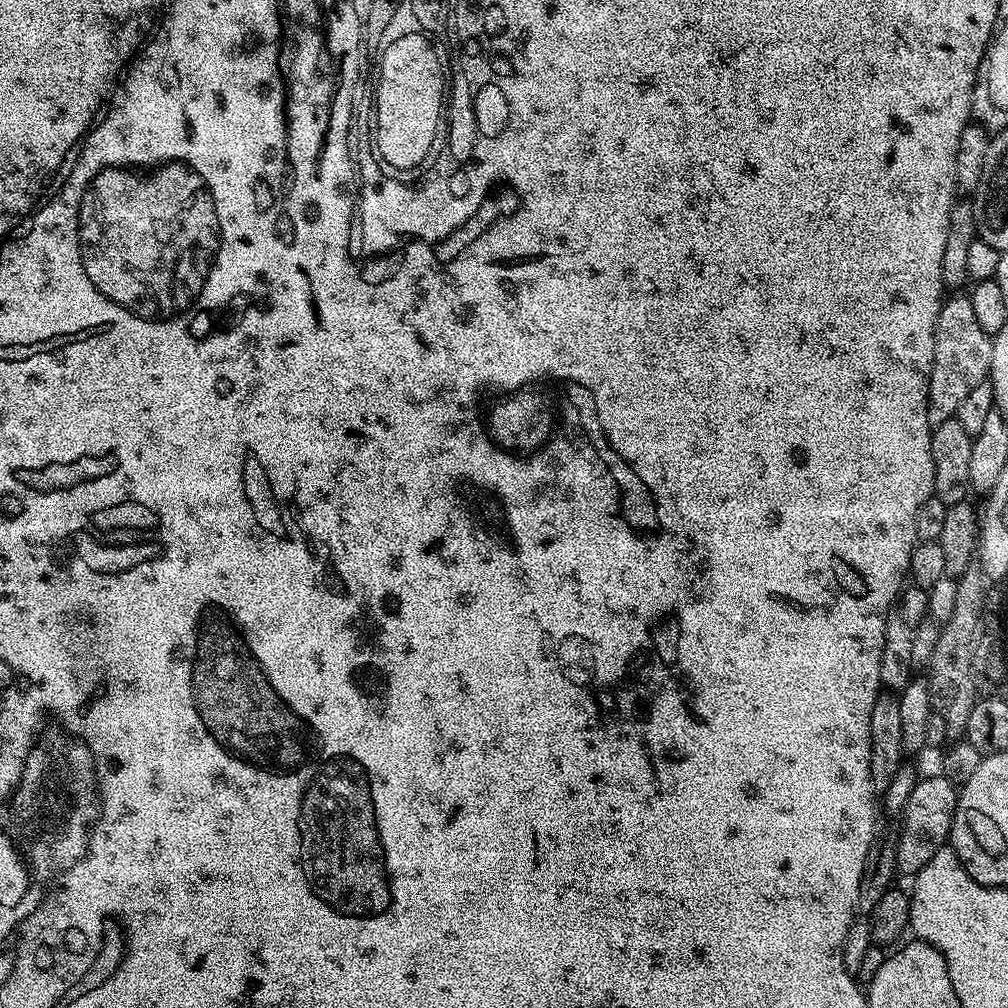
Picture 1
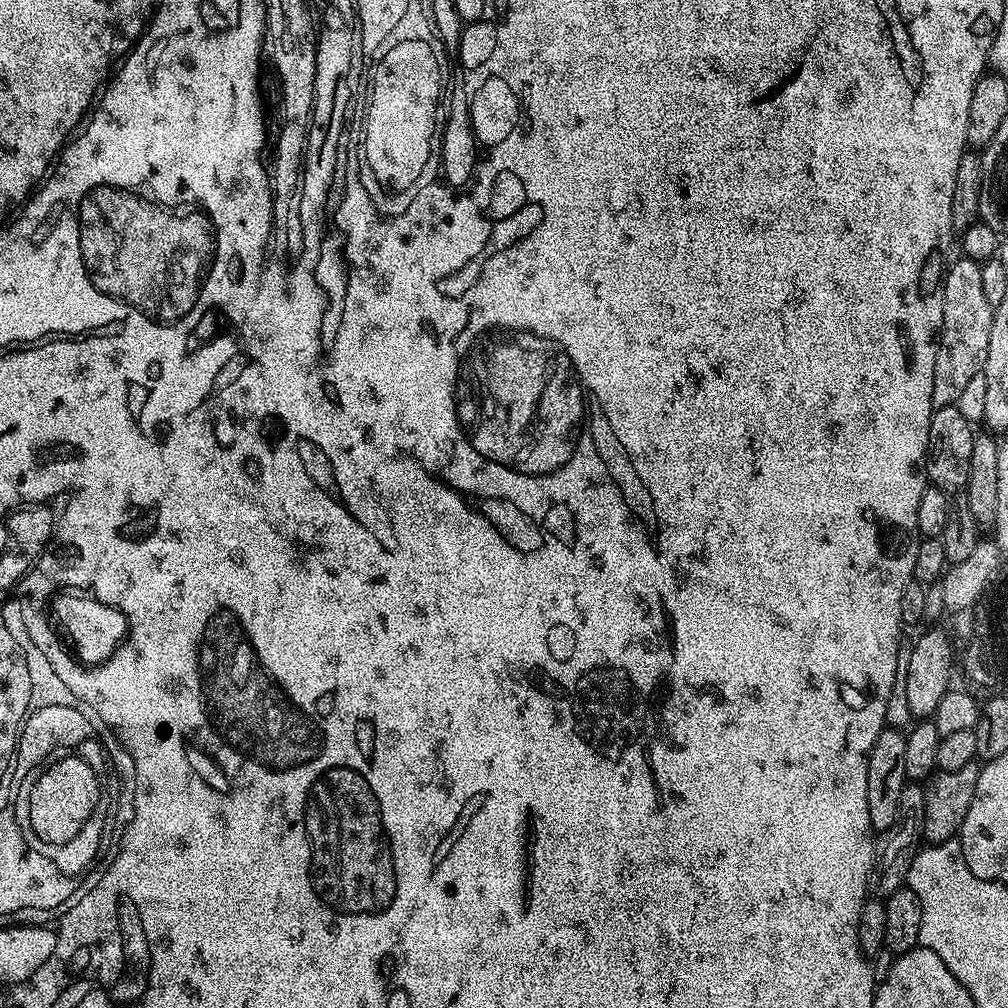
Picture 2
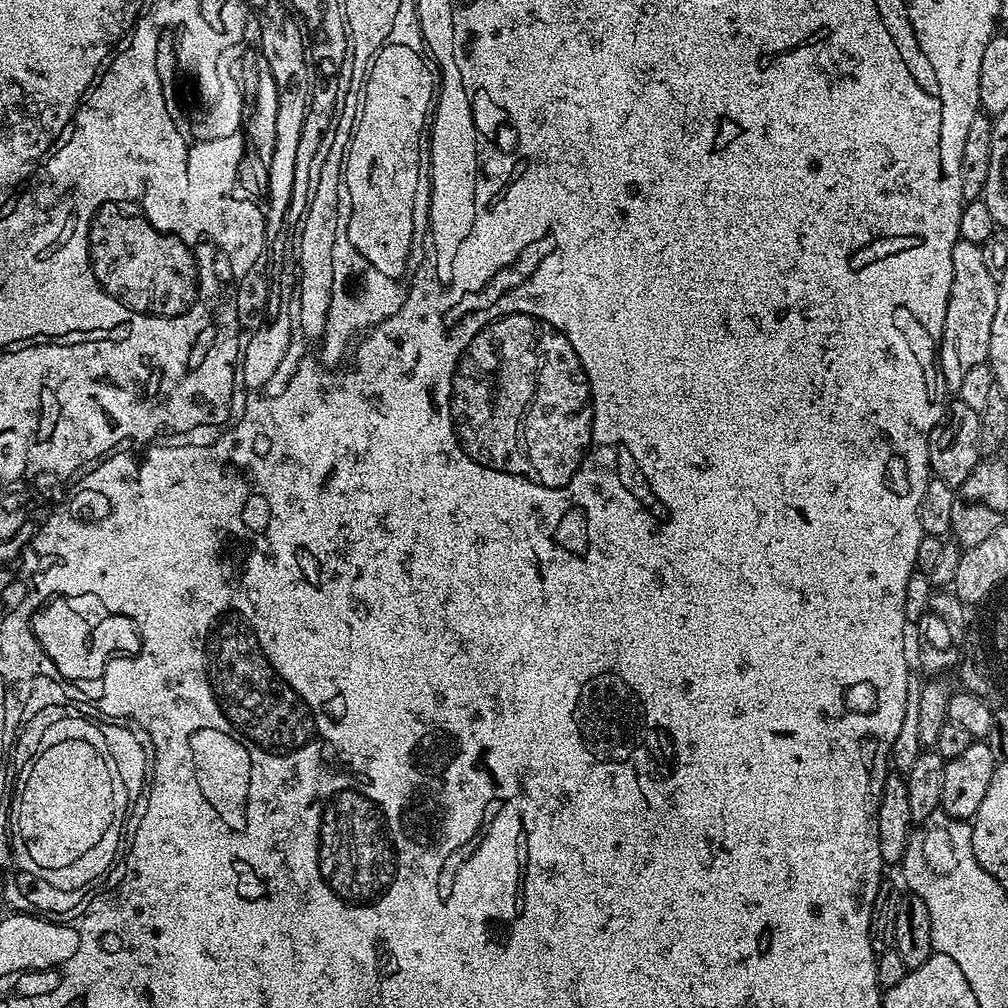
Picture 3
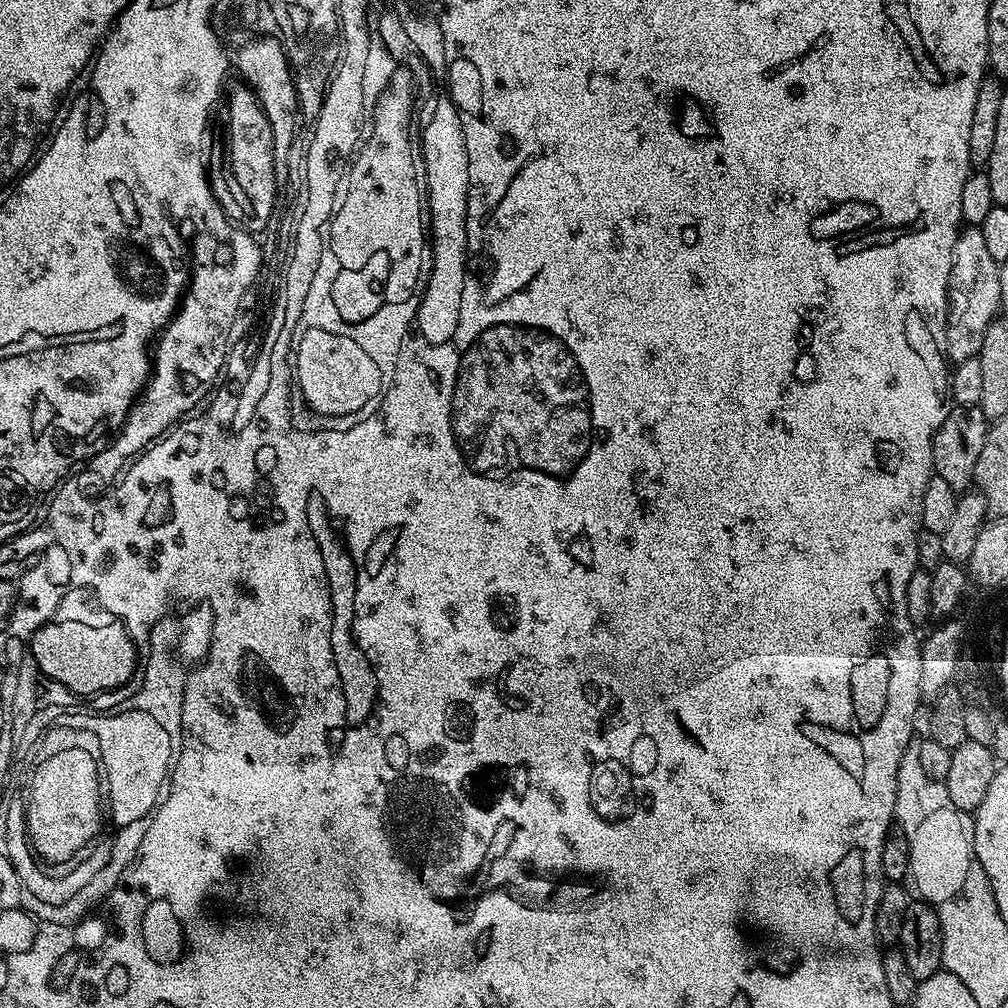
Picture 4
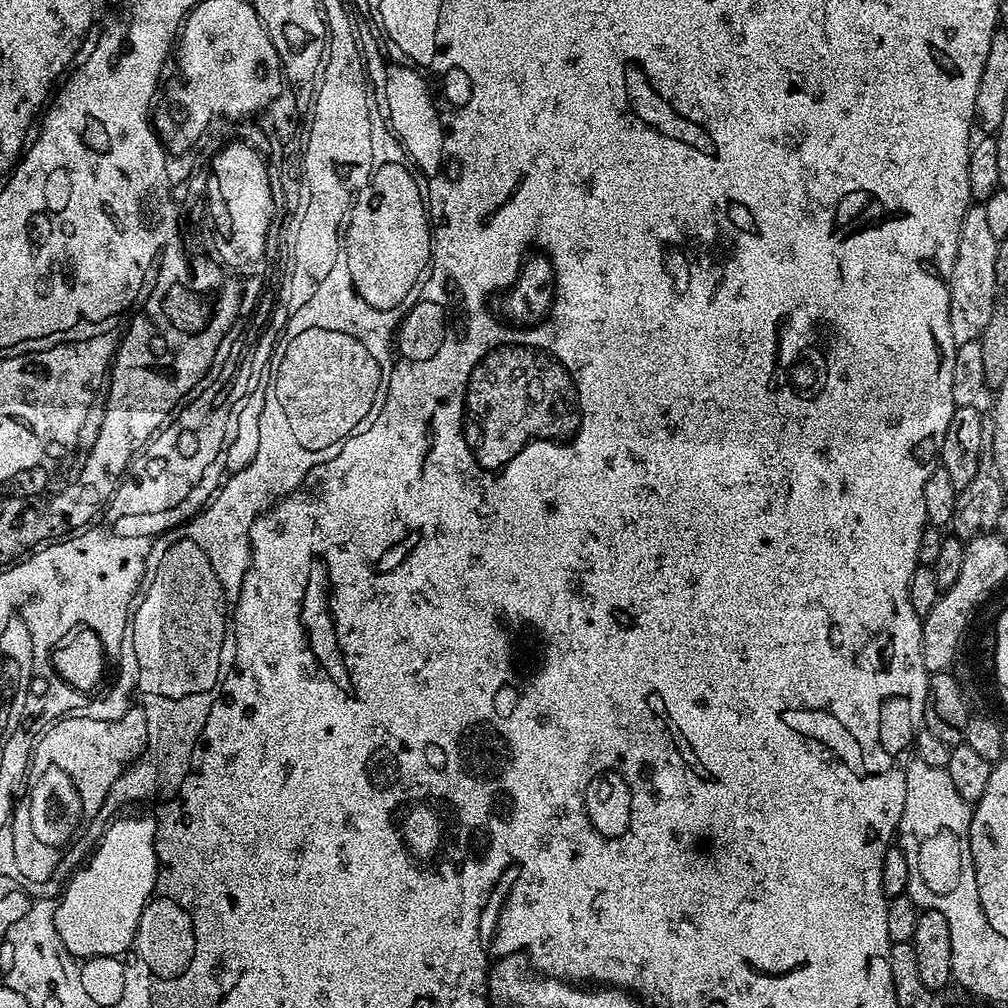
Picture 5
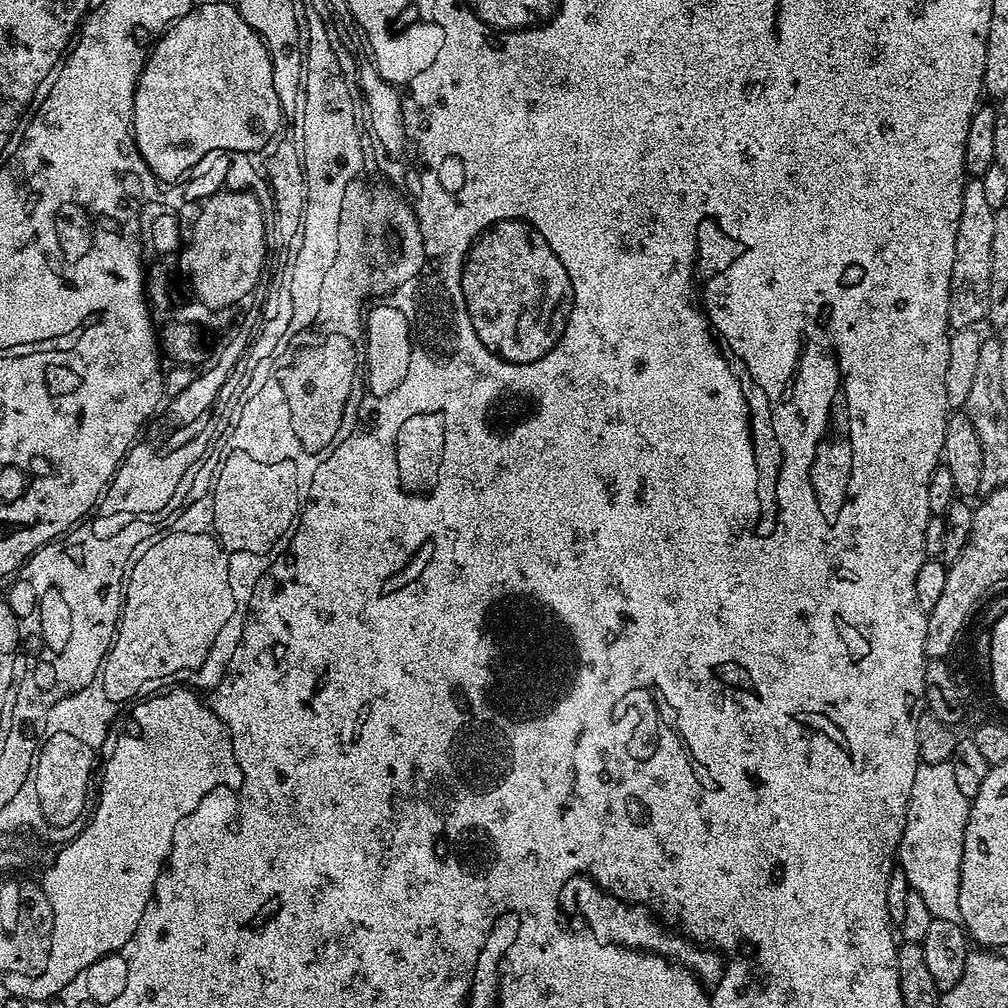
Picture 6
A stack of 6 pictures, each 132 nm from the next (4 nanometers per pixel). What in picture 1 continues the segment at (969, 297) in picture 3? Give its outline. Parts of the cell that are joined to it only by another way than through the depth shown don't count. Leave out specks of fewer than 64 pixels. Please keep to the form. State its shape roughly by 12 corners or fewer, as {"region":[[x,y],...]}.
{"region":[[949,295],[934,330],[928,422],[953,419],[989,379],[992,336],[968,295]]}

